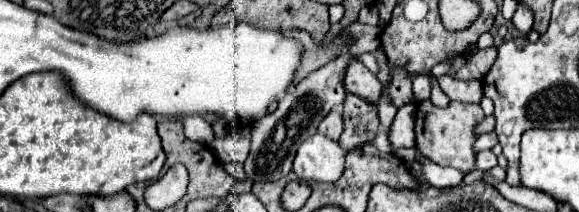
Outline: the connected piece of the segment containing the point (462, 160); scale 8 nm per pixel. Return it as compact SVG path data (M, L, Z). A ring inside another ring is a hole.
M426 99L418 105L418 111L416 111L416 147L434 163L456 167L468 173L476 165L472 147L478 137L474 133L474 125L484 118L485 114L480 104L450 101L446 109L440 109L432 105L430 99ZM462 125L466 125L466 129L462 129Z

